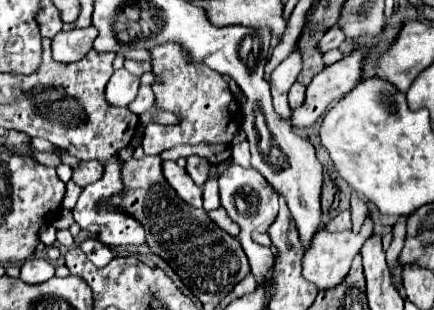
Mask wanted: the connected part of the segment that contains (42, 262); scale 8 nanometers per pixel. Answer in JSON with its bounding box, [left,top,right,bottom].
[20,257,54,285]

